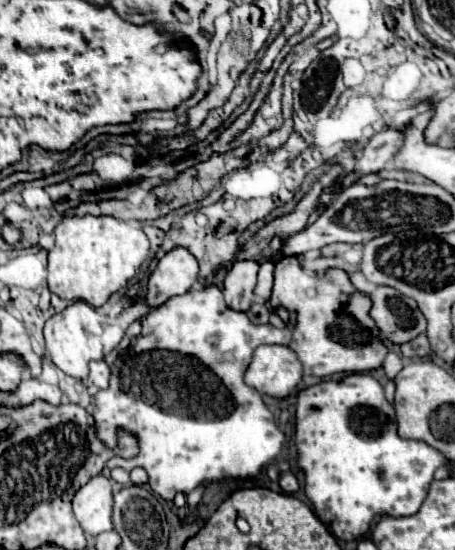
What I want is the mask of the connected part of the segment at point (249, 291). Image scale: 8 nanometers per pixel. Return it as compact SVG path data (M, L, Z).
M236 261L224 281L224 299L232 311L248 311L256 301L254 285L256 285L258 263L254 261Z

